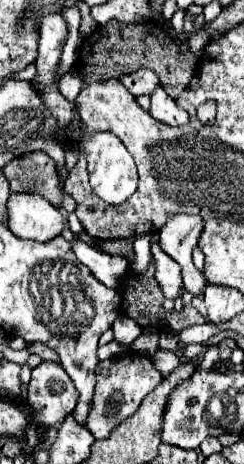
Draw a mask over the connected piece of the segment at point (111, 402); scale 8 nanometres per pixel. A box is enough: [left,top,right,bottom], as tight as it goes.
[85,352,163,440]

